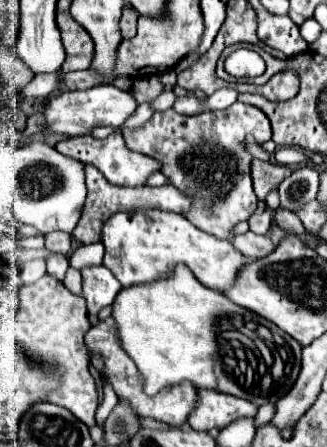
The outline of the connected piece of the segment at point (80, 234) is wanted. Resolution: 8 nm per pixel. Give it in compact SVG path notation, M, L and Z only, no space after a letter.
M86 166L86 188L88 188L88 196L84 202L84 210L82 210L82 218L78 222L78 226L74 228L72 236L76 238L76 242L80 244L94 244L102 240L102 226L104 222L116 214L116 212L134 212L134 210L150 210L150 208L160 208L160 210L168 210L168 212L176 212L176 214L186 214L192 206L190 196L186 196L182 190L178 190L176 186L160 186L160 188L118 188L112 186L94 166Z

